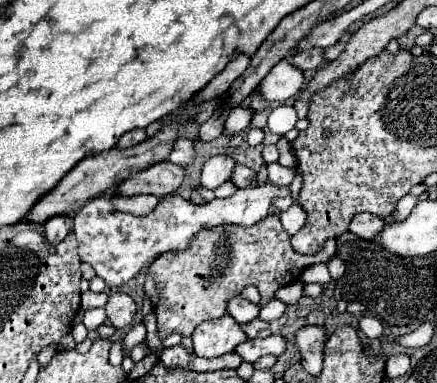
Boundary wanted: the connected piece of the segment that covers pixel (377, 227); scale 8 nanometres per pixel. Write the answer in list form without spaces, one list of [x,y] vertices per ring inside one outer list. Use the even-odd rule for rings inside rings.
[[[363,211],[363,213],[357,213],[353,217],[349,231],[361,239],[375,239],[375,235],[379,235],[383,231],[383,227],[385,227],[383,217]]]

